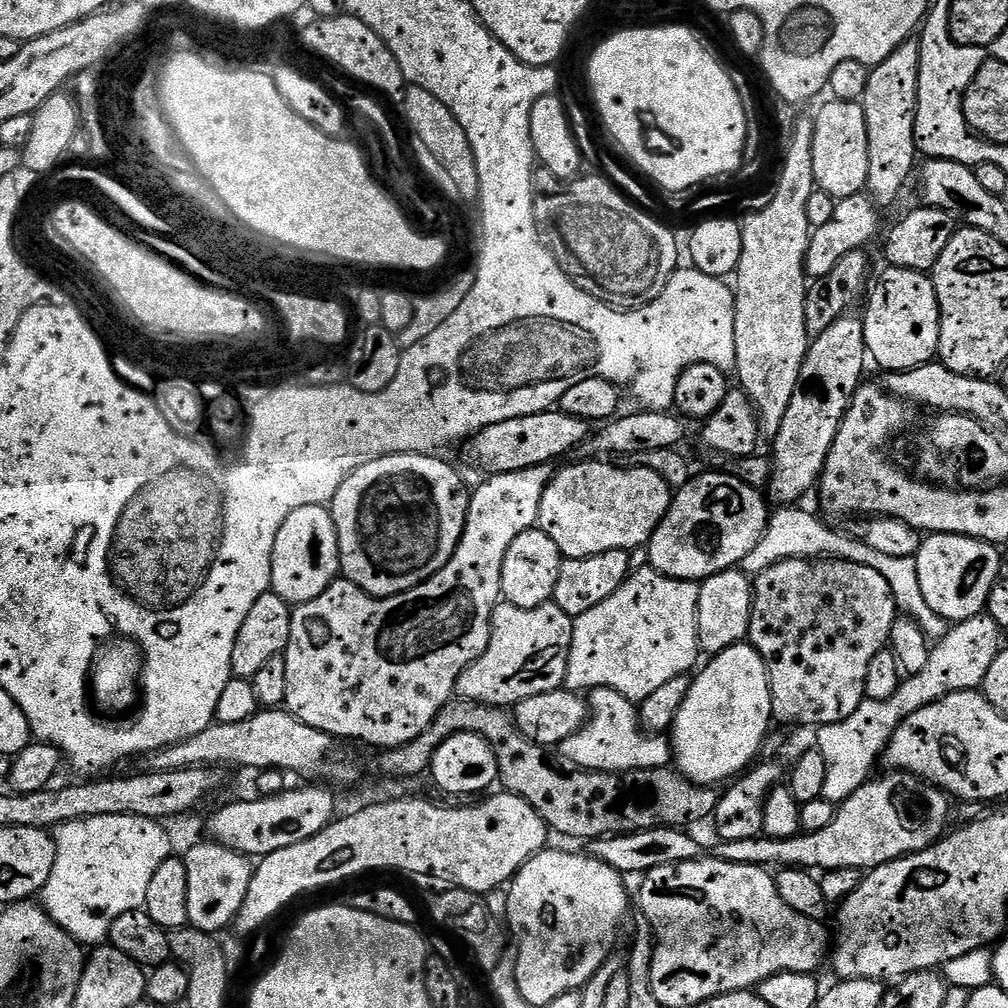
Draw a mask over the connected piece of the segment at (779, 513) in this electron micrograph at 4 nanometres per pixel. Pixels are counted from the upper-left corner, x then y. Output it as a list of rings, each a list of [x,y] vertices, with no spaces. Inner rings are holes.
[[[796,506],[777,507],[770,515],[768,528],[750,554],[743,559],[740,565],[741,571],[745,575],[755,576],[762,570],[777,564],[778,561],[788,559],[811,559],[821,558],[838,559],[854,562],[856,565],[869,566],[872,570],[877,570],[888,582],[890,582],[891,592],[895,596],[897,609],[907,617],[915,620],[924,635],[929,639],[937,640],[945,635],[948,629],[948,622],[940,615],[934,614],[925,598],[922,597],[922,590],[918,581],[917,562],[915,557],[893,558],[888,554],[879,553],[874,550],[868,542],[862,538],[852,538],[844,536],[822,521],[818,520],[812,513],[806,510],[798,510]],[[788,518],[796,518],[796,548],[792,548],[792,538],[788,535]]]

